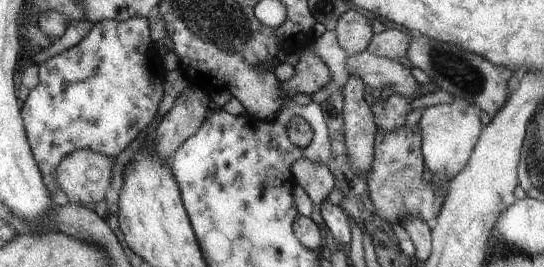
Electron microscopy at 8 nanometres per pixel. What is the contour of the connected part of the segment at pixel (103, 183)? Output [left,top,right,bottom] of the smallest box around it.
[58,149,115,202]

